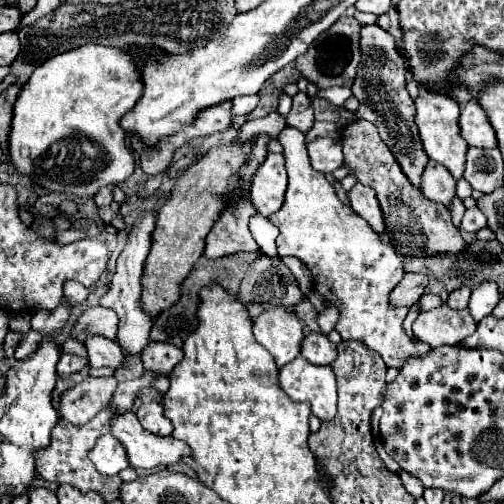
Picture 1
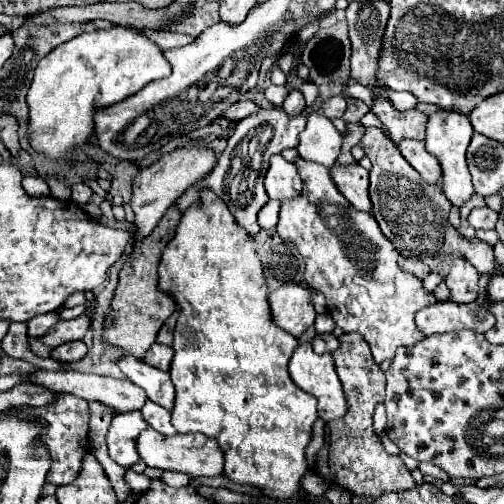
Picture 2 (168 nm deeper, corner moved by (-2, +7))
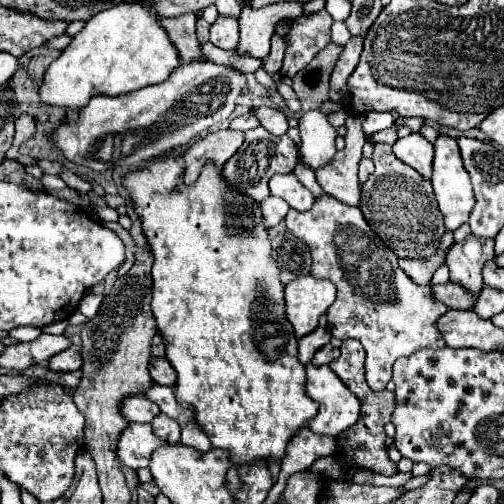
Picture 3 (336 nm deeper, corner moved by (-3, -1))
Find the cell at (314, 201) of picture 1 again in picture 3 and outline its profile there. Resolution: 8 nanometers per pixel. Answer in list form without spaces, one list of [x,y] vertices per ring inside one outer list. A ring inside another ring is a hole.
[[[322,194],[316,198],[314,206],[306,212],[290,210],[284,218],[286,228],[296,234],[304,244],[308,244],[310,254],[312,254],[312,268],[310,274],[314,278],[324,278],[336,284],[338,288],[338,302],[334,302],[328,308],[328,326],[334,338],[346,340],[354,338],[362,342],[366,350],[366,382],[372,390],[384,390],[388,380],[392,378],[392,364],[402,358],[410,356],[422,348],[442,348],[446,346],[440,332],[436,330],[436,320],[446,312],[446,306],[440,304],[430,286],[420,286],[412,282],[398,266],[398,258],[390,248],[384,248],[380,244],[380,238],[368,228],[368,222],[364,220],[360,208],[346,206],[338,202],[336,198]]]

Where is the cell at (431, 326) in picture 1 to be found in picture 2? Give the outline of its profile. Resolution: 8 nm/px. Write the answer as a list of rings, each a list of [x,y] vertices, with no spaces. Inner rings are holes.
[[[453,300],[435,302],[433,306],[419,310],[415,320],[419,330],[425,332],[425,336],[445,334],[453,330],[473,330],[483,334],[495,326],[495,316],[483,302],[469,304],[457,304]]]

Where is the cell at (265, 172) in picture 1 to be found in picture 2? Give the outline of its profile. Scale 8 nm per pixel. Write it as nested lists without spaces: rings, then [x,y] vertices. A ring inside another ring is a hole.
[[[273,156],[265,176],[265,190],[271,200],[287,200],[299,196],[303,190],[303,180],[295,164],[287,162],[283,156]]]

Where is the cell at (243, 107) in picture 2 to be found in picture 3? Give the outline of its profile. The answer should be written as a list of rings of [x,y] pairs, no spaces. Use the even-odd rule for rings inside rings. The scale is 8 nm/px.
[[[262,106],[262,108],[252,108],[252,114],[258,118],[258,122],[270,130],[274,136],[282,136],[288,132],[288,120],[286,114],[278,108],[270,108],[270,106]]]

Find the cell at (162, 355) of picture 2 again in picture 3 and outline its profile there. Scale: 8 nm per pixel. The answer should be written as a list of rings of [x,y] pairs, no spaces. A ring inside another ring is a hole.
[[[166,358],[150,360],[150,376],[156,384],[164,384],[164,386],[174,386],[174,382],[176,382],[176,372]]]

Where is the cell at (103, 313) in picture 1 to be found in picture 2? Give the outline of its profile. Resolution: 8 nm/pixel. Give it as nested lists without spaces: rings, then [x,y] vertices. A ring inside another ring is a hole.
[[[81,314],[75,320],[65,320],[65,322],[57,322],[47,334],[43,334],[39,340],[45,346],[61,346],[65,342],[73,342],[73,340],[83,340],[85,332],[91,326],[91,314]]]

